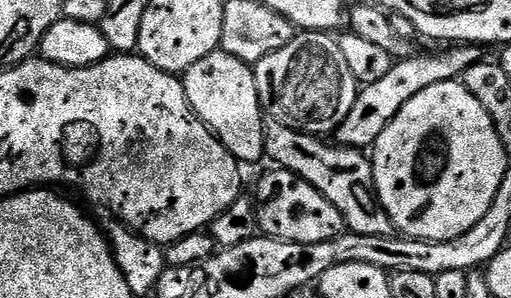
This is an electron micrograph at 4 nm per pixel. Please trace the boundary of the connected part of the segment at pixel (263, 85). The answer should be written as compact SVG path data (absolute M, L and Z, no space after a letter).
M301 31L282 50L274 50L274 54L266 54L254 65L256 85L261 105L271 119L282 122L299 132L311 132L312 135L323 137L335 133L356 101L358 85L346 58L342 55L339 39L326 32Z

